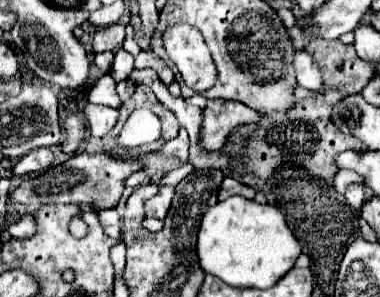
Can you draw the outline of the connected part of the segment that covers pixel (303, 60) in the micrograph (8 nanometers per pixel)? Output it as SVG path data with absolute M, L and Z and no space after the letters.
M297 51L293 65L297 69L297 81L301 87L311 91L325 91L325 85L321 83L321 69L307 51Z

